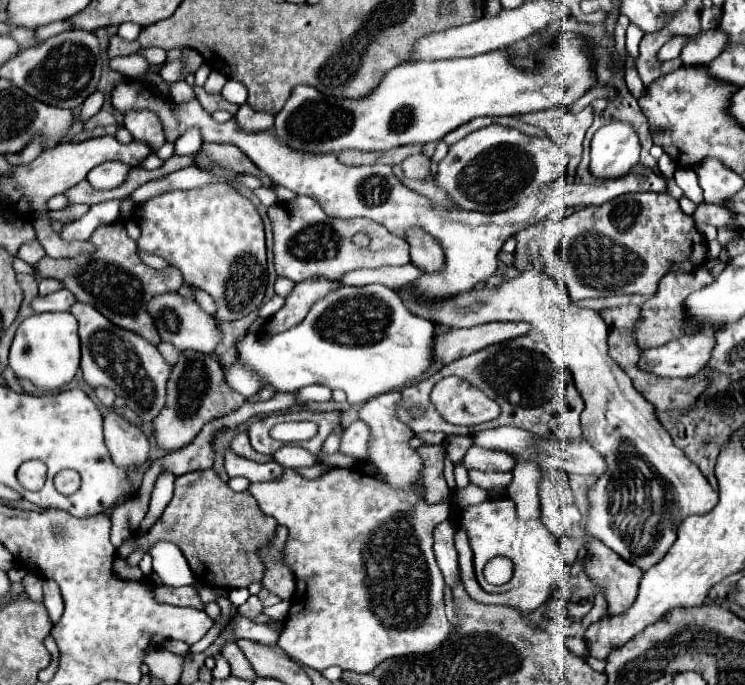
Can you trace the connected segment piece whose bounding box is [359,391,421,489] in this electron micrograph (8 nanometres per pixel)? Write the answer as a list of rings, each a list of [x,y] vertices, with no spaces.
[[[397,391],[377,395],[361,407],[359,419],[371,427],[369,457],[375,463],[375,467],[385,475],[385,479],[387,479],[387,483],[391,483],[391,487],[409,489],[413,485],[421,485],[421,477],[419,477],[421,475],[421,459],[417,455],[417,451],[407,445],[407,441],[413,437],[413,431],[395,417],[395,405],[399,399],[401,399],[401,395]]]

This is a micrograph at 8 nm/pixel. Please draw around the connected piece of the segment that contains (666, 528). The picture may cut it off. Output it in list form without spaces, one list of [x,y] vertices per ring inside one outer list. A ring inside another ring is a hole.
[[[529,265],[517,279],[497,289],[471,289],[457,297],[437,301],[433,309],[417,303],[405,305],[411,313],[447,327],[473,327],[489,321],[525,321],[537,329],[537,321],[561,321],[567,367],[585,403],[581,413],[583,439],[601,453],[607,463],[605,473],[587,489],[589,511],[585,527],[627,563],[637,565],[641,571],[657,565],[673,545],[681,519],[705,515],[717,505],[717,491],[705,481],[697,465],[673,445],[671,435],[655,417],[655,407],[633,389],[629,377],[607,355],[605,337],[609,335],[609,327],[601,315],[593,309],[573,305],[561,281]]]

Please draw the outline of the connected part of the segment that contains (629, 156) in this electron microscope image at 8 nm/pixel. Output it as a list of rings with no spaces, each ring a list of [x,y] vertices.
[[[605,125],[593,135],[589,171],[595,179],[601,181],[623,177],[639,163],[639,151],[641,145],[631,125]]]

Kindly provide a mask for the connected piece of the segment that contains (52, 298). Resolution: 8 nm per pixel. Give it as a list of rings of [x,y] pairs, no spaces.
[[[59,289],[51,295],[45,295],[45,297],[35,297],[31,307],[35,309],[35,313],[45,313],[45,311],[69,311],[71,305],[75,303],[77,299],[73,297],[73,293],[69,293],[67,289]]]

